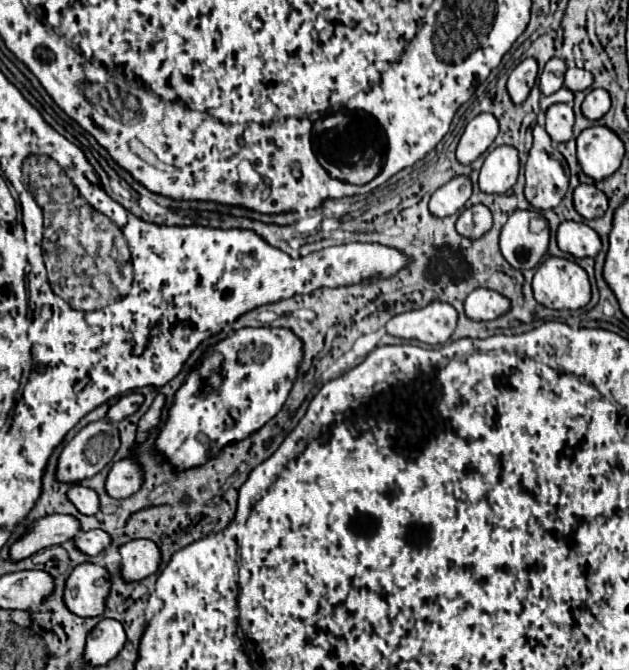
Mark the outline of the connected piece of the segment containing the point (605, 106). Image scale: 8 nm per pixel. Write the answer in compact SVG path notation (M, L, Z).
M593 88L585 102L583 102L583 114L589 120L599 120L601 116L605 116L611 108L611 100L609 100L609 92L603 88Z

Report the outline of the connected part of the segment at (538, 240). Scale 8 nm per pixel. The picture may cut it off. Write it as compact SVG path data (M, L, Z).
M515 210L501 230L499 248L513 268L535 268L547 252L549 228L533 234L529 230L529 220L529 210Z

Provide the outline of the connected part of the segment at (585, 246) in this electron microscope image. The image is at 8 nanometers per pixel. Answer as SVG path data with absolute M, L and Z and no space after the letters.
M565 220L559 224L557 244L563 252L573 254L575 258L585 258L585 256L593 258L601 250L601 240L597 232L587 224L573 220Z

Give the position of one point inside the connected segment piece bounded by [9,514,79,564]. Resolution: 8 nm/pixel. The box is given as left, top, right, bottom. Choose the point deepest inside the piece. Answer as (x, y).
(53, 530)

